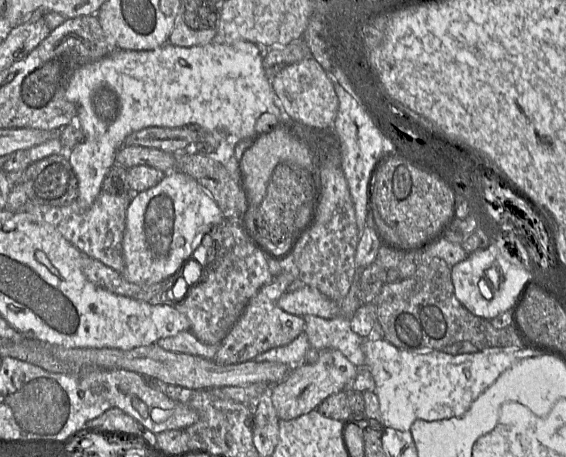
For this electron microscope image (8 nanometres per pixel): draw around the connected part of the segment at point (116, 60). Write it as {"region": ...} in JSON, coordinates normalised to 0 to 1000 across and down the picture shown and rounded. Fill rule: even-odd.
{"region":[[[420,90],[410,96],[375,92],[364,98],[341,103],[316,103],[300,92],[293,92],[290,98],[272,109],[240,112],[205,107],[193,123],[133,147],[120,173],[115,208],[117,214],[136,234],[136,256],[133,267],[147,289],[147,306],[133,317],[120,337],[122,354],[138,394],[136,444],[145,460],[157,457],[180,420],[182,396],[194,365],[203,359],[207,330],[224,298],[235,289],[260,278],[311,280],[332,274],[352,274],[364,284],[389,284],[396,289],[401,298],[396,309],[410,306],[422,311],[431,304],[449,304],[495,274],[504,274],[512,280],[527,274],[527,269],[518,267],[511,258],[496,234],[495,219],[481,193],[479,173],[472,166],[466,151],[465,109],[458,105],[456,98],[435,90]]]}

